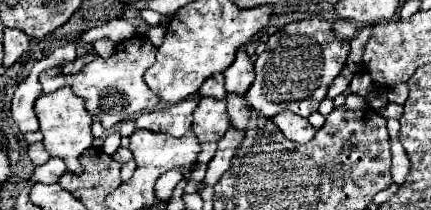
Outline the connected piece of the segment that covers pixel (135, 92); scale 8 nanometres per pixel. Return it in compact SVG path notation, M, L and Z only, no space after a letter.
M134 36L130 40L120 42L116 52L108 60L98 56L98 60L86 64L82 72L74 76L62 76L60 86L68 84L76 96L84 98L86 110L90 114L100 116L104 128L112 128L122 120L130 120L138 112L148 112L158 108L158 96L146 86L142 78L144 72L154 64L154 56L156 48L144 36Z

